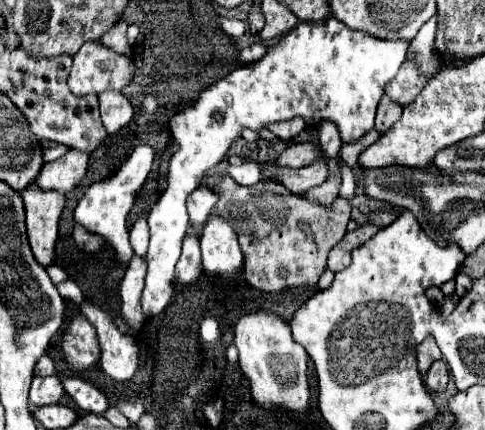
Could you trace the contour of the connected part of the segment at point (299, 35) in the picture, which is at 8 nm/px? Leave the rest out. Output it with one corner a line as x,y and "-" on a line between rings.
327,19
325,23
297,23
295,29
291,29
279,43
271,47
259,61
243,65
217,83
209,85
199,101
179,115
181,127
169,127
173,139
179,143
177,153
169,161
169,173
167,173
167,189
157,199
157,203
151,207
147,221
149,221
149,251
145,255
147,259
147,275
145,275
145,287
141,291
141,309
145,317
159,315
167,303
173,297
173,269
181,255
181,243
187,233
187,207
185,199
191,191
195,191
201,185
201,179
205,171
213,169
221,163
221,159
227,155
227,149
233,141
239,139
239,133
243,127
249,127
253,131
259,131
265,127
265,123
273,121
285,121
293,117
303,117
305,123
315,125
329,121
337,127
341,143
353,143
359,141
367,131
373,129
375,121
375,109
379,99
385,93
385,85
397,75
401,63
405,61
409,43
407,41
383,41
375,39
363,31
351,31
337,19

